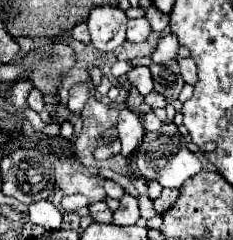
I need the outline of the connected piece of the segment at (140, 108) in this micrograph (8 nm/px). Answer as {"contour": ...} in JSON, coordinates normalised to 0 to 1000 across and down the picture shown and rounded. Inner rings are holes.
{"contour":[[[562,363],[562,371],[554,371],[554,396],[545,396],[536,438],[545,438],[562,463],[579,463],[588,479],[622,479],[631,463],[648,463],[648,454],[614,429],[614,404],[579,379],[579,363]]]}

